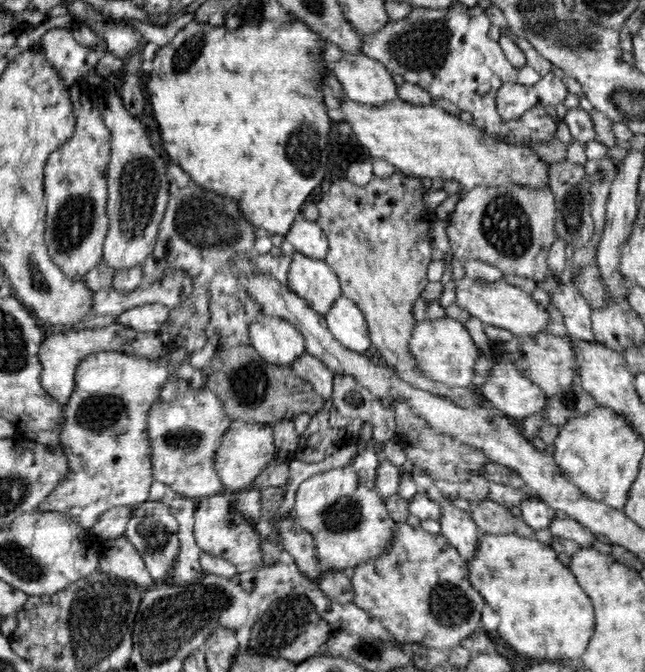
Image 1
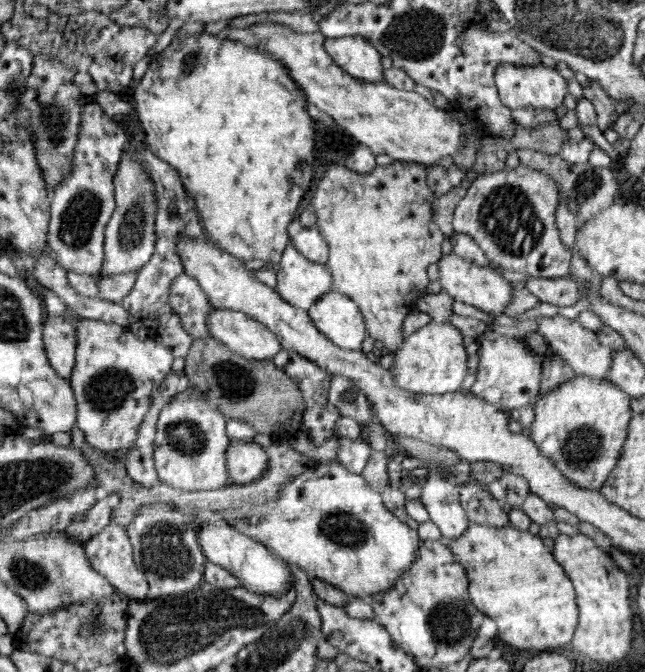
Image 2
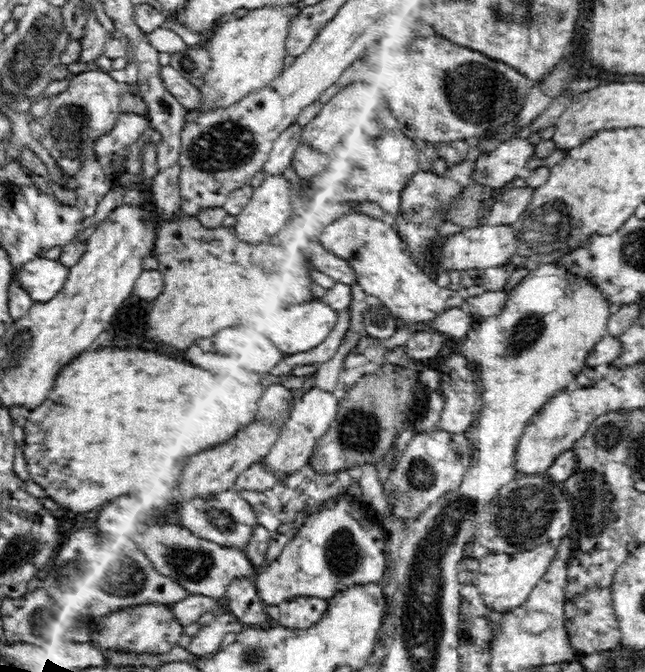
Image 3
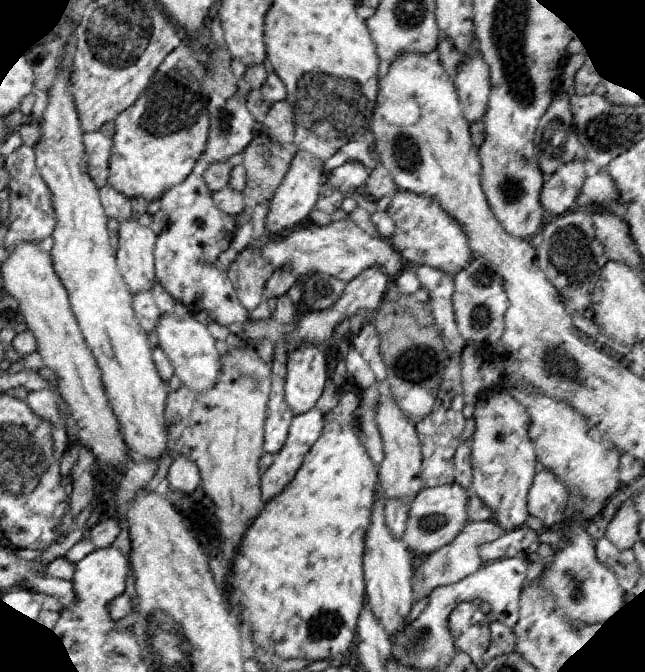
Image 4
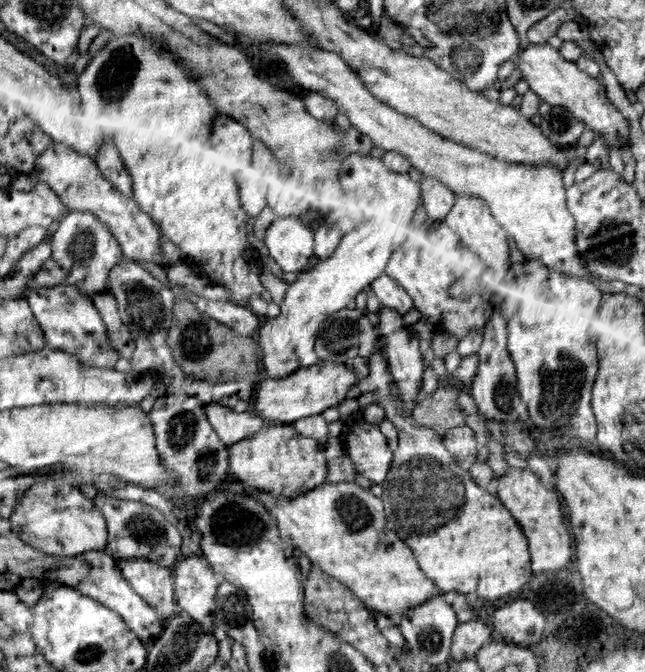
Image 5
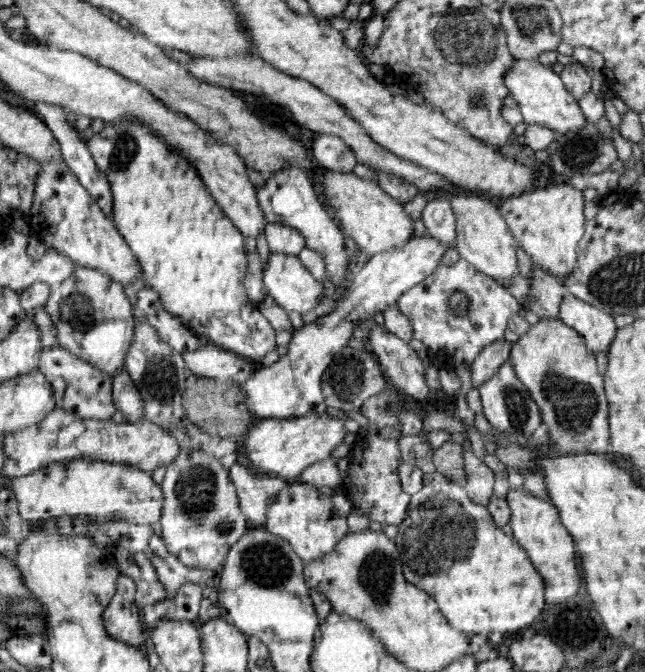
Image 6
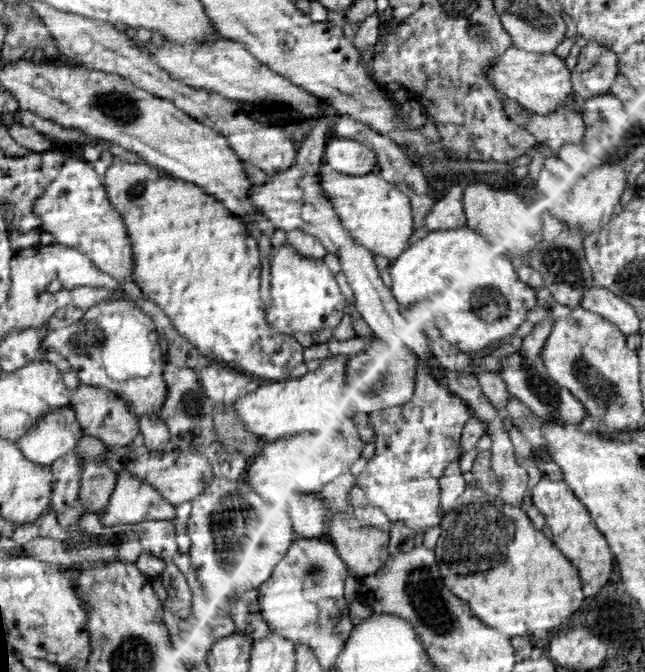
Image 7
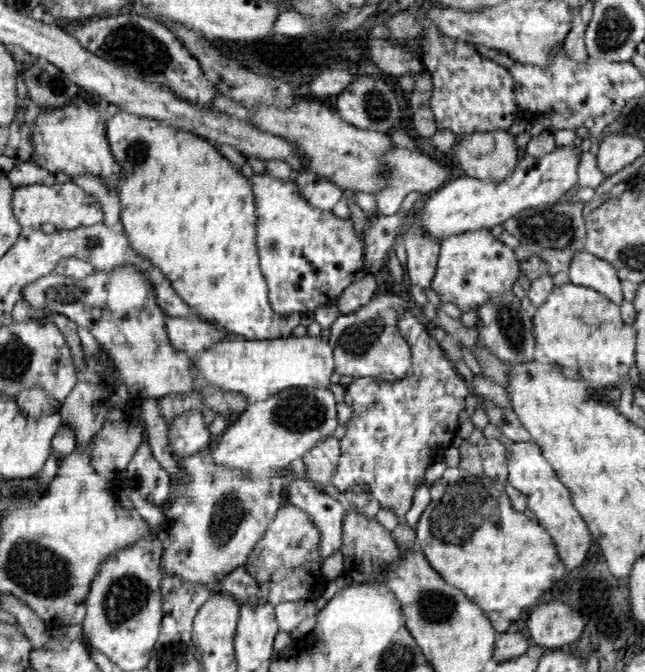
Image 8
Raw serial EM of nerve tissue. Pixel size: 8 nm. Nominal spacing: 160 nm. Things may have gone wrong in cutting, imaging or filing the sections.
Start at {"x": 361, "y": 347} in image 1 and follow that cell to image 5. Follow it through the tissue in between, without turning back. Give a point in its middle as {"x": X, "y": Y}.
{"x": 290, "y": 242}

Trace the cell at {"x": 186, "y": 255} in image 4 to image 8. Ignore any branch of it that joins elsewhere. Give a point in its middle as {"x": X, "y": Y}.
{"x": 473, "y": 266}

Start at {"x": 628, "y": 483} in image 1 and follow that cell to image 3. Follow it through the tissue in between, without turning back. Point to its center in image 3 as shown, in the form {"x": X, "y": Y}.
{"x": 441, "y": 89}

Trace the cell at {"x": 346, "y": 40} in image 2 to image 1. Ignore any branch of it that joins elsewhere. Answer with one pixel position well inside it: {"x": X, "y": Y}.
{"x": 365, "y": 81}

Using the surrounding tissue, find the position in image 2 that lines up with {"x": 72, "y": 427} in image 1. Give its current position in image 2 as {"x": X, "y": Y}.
{"x": 78, "y": 414}

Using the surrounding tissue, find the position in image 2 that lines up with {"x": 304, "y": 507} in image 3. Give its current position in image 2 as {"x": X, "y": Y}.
{"x": 146, "y": 339}

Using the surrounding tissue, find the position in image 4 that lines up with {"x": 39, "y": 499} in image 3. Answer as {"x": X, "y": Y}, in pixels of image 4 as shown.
{"x": 306, "y": 671}

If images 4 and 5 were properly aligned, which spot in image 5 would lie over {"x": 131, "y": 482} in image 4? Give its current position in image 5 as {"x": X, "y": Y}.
{"x": 366, "y": 67}

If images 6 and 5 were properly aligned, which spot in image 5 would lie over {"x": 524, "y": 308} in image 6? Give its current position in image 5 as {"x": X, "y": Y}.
{"x": 502, "y": 268}

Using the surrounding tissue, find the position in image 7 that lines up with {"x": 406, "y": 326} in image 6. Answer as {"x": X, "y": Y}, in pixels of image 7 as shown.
{"x": 442, "y": 328}

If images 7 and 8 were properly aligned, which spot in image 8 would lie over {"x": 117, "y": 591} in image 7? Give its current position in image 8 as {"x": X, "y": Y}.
{"x": 110, "y": 536}

